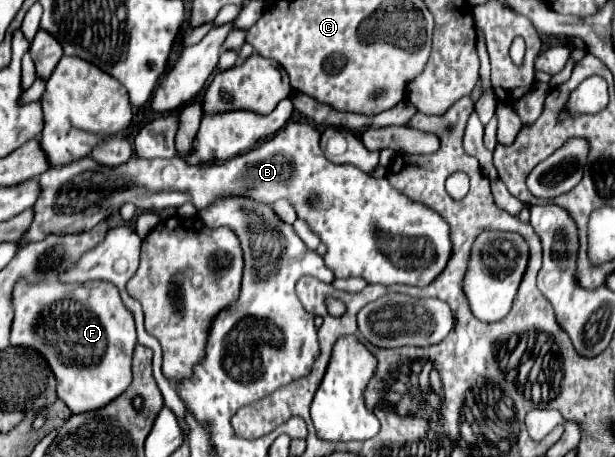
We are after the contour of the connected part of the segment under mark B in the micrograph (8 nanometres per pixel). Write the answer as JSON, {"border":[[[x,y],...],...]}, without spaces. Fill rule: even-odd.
{"border":[[[289,122],[283,130],[279,130],[275,136],[267,138],[265,142],[257,144],[253,150],[231,158],[223,164],[209,166],[205,170],[197,170],[197,166],[185,164],[181,158],[169,158],[169,160],[141,160],[131,158],[127,164],[117,168],[107,168],[93,158],[83,158],[73,164],[67,164],[63,168],[51,168],[45,172],[45,182],[41,178],[41,192],[33,206],[33,222],[29,230],[25,232],[25,238],[29,242],[43,240],[47,234],[75,234],[83,230],[91,230],[97,226],[103,218],[111,216],[123,202],[133,202],[141,210],[163,210],[169,206],[183,206],[185,202],[193,202],[197,210],[209,206],[219,196],[251,196],[257,202],[273,204],[275,200],[287,198],[297,208],[297,216],[303,218],[313,232],[319,234],[321,242],[329,248],[329,258],[325,258],[325,266],[335,272],[337,278],[363,278],[367,284],[407,284],[425,288],[441,270],[445,270],[449,262],[449,254],[453,254],[453,244],[449,238],[449,224],[443,222],[439,214],[435,214],[425,204],[413,202],[405,198],[401,192],[397,192],[387,178],[373,178],[359,168],[351,164],[333,164],[329,162],[321,148],[319,148],[319,130],[309,124]],[[127,190],[127,200],[117,192]],[[309,194],[315,194],[319,200],[315,206],[307,204]]]}

